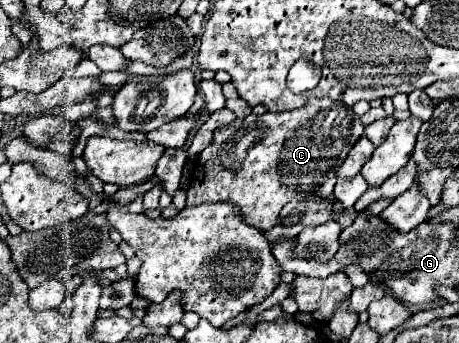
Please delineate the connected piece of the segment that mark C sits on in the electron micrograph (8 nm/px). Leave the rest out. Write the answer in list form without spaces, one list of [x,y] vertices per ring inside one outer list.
[[[313,98],[299,110],[289,112],[267,112],[263,116],[249,114],[247,118],[237,118],[225,128],[215,130],[213,142],[197,158],[197,174],[187,190],[187,206],[197,206],[205,202],[235,202],[249,224],[267,232],[275,226],[281,208],[305,194],[315,192],[327,178],[333,178],[347,158],[349,150],[363,136],[363,124],[353,108],[333,102],[329,98]]]

